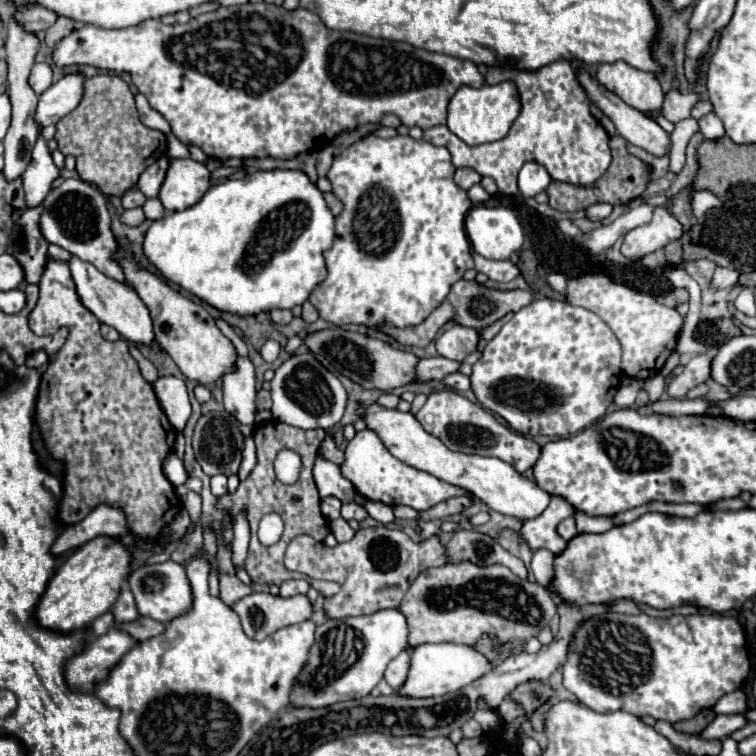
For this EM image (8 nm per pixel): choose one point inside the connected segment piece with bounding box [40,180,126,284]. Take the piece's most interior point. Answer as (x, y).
(75, 217)

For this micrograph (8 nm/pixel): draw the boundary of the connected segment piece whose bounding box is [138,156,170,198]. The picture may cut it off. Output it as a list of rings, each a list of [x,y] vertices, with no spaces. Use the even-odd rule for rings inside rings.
[[[162,156],[142,172],[142,176],[138,180],[138,188],[142,190],[142,194],[146,198],[158,198],[160,186],[164,182],[164,176],[166,176],[166,170],[168,170],[168,164],[170,164],[170,158]]]

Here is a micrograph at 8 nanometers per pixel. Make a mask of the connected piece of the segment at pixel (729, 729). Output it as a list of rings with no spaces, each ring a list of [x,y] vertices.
[[[730,714],[730,716],[716,716],[698,736],[704,740],[722,740],[730,736],[734,730],[742,728],[746,724],[746,718],[742,714]]]

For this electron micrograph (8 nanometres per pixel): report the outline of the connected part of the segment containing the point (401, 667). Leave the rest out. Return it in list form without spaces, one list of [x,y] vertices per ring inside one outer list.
[[[400,652],[394,660],[390,660],[390,664],[386,666],[384,678],[386,682],[396,690],[402,686],[402,680],[406,680],[406,672],[408,672],[408,664],[410,664],[410,654],[408,652]]]

